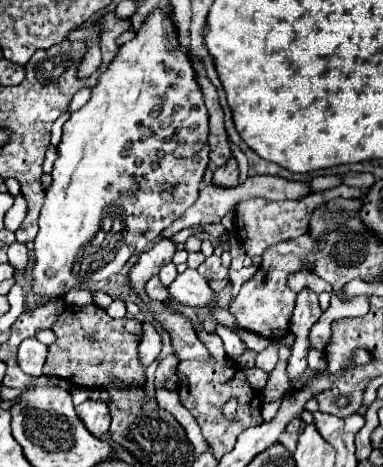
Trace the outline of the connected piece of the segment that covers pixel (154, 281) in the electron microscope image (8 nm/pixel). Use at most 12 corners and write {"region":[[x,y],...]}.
{"region":[[157,275],[147,281],[145,291],[151,299],[165,301],[169,291]]}

